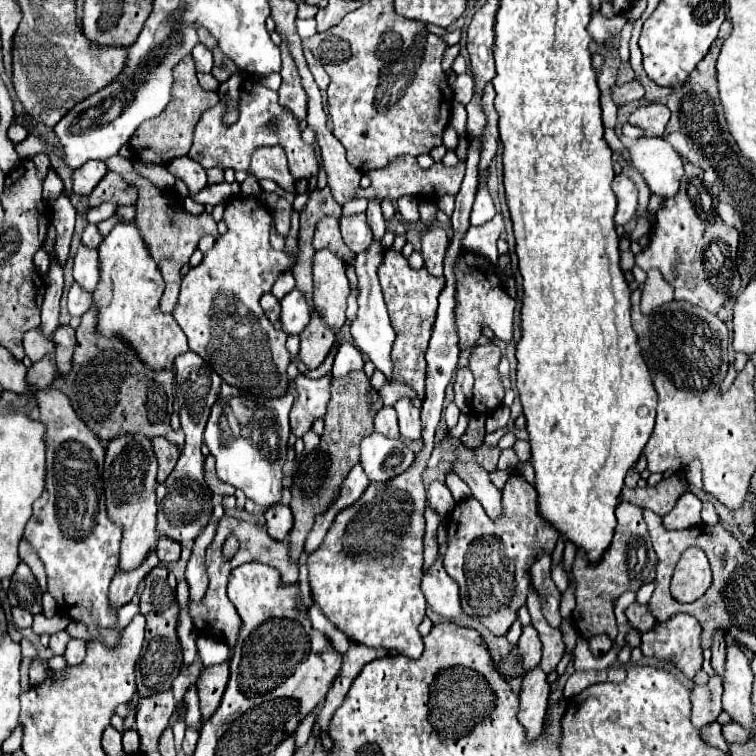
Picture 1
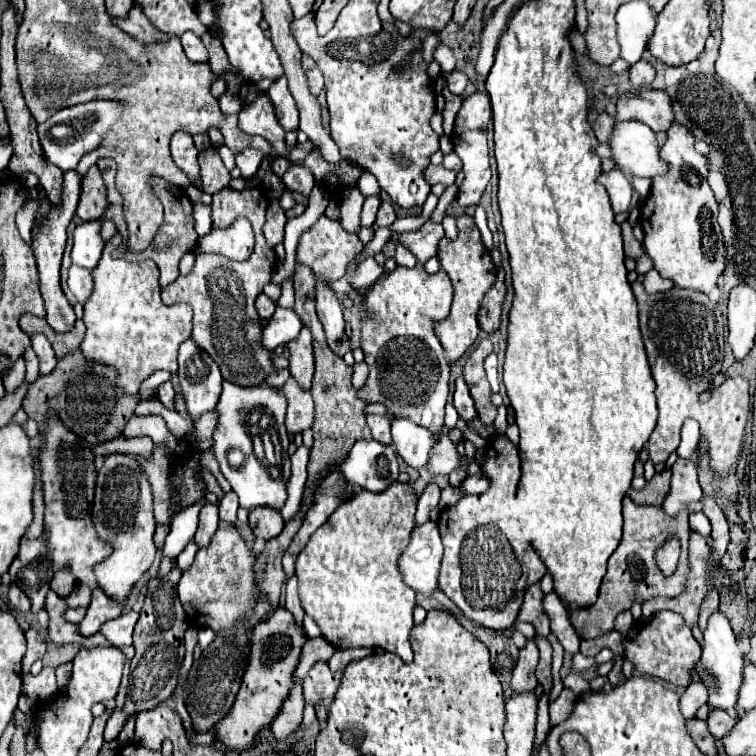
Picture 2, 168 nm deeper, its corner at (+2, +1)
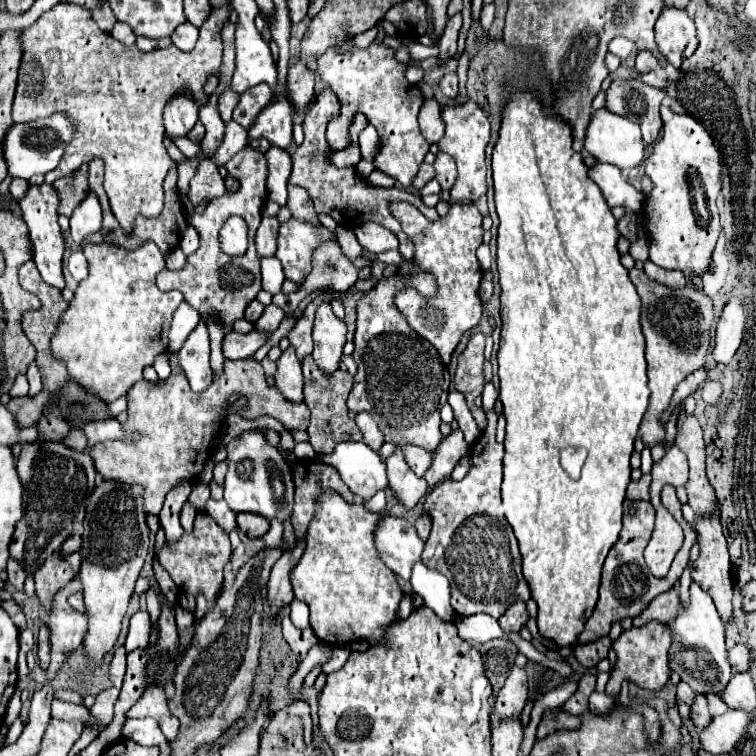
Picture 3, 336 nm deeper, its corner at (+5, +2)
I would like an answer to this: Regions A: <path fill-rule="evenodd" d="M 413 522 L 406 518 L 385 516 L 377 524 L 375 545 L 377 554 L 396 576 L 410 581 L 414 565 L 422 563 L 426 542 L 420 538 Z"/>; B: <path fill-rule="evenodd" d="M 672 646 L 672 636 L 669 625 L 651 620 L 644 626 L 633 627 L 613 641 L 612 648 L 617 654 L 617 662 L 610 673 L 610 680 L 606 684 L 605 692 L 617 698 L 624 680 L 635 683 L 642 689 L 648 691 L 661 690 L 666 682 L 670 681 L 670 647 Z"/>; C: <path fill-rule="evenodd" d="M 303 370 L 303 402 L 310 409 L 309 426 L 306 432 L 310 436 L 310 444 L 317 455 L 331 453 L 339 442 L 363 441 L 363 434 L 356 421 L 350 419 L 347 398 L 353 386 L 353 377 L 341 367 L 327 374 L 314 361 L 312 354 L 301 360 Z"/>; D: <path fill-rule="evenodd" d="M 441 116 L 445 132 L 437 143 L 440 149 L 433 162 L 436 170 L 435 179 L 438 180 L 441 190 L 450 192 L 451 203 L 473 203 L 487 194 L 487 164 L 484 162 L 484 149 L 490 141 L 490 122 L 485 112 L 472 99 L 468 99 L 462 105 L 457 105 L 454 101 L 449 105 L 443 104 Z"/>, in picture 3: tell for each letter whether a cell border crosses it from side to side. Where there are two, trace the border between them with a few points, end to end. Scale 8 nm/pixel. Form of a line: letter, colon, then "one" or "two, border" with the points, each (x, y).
A: one
B: one
C: one
D: two, border (439, 152), (447, 153), (456, 164), (456, 177), (450, 186), (450, 190)

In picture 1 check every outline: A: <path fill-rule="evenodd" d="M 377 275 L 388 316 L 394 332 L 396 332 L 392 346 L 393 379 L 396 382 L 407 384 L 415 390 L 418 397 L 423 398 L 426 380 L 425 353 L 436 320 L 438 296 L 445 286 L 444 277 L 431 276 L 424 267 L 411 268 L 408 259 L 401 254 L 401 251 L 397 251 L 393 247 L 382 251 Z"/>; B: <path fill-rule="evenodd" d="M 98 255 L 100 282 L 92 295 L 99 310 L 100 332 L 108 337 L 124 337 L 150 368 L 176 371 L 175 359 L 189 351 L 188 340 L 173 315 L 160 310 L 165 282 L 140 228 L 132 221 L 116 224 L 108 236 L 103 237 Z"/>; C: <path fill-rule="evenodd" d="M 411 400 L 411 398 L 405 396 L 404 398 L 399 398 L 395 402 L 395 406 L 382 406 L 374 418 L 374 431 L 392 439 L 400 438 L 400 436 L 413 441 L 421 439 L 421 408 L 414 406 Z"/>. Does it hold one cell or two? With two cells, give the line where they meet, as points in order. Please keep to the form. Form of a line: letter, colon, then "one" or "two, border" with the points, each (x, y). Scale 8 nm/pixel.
A: one
B: one
C: two, border (394, 406), (397, 421), (400, 435)

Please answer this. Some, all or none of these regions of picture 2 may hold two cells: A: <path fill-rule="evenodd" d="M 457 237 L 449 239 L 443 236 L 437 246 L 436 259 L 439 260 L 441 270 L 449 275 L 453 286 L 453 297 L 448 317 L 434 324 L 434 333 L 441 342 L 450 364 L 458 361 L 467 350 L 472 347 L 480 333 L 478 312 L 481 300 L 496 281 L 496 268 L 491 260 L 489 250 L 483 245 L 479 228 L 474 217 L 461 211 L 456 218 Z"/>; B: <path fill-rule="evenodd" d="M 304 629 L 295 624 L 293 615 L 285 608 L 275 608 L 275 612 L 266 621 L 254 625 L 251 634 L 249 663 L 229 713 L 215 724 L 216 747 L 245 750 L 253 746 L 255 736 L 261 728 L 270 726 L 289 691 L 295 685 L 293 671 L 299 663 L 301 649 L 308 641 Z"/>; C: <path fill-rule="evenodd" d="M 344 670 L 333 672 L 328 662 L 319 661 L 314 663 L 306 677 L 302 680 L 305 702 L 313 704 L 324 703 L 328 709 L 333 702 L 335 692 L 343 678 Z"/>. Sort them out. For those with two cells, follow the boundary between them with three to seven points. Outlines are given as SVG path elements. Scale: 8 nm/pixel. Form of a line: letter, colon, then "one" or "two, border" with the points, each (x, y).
A: one
B: one
C: one

